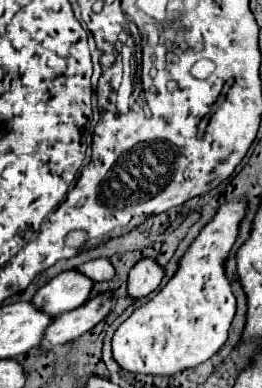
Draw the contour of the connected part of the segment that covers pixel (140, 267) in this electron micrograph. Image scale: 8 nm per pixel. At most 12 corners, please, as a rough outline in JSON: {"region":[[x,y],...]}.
{"region":[[144,257],[128,275],[128,293],[146,297],[162,283],[164,267]]}

